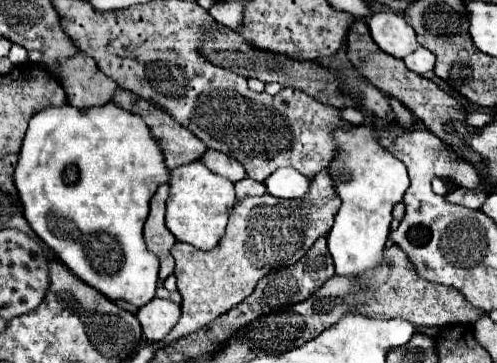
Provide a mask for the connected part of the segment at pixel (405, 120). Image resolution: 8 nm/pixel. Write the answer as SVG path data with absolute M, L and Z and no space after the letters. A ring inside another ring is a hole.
M388 97L388 103L390 103L392 111L394 111L394 121L396 121L400 127L404 127L404 129L412 129L412 127L414 127L414 117L412 117L412 113L410 113L402 103L398 103L398 101L392 99L392 97Z

